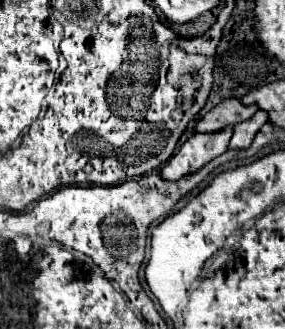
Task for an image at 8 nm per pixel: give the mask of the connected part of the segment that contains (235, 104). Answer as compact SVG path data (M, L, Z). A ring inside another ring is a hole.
M228 98L222 104L214 106L198 124L196 124L196 132L200 134L208 134L208 132L220 132L226 126L236 126L248 118L252 118L256 112L254 106L244 106L240 100L236 98Z

